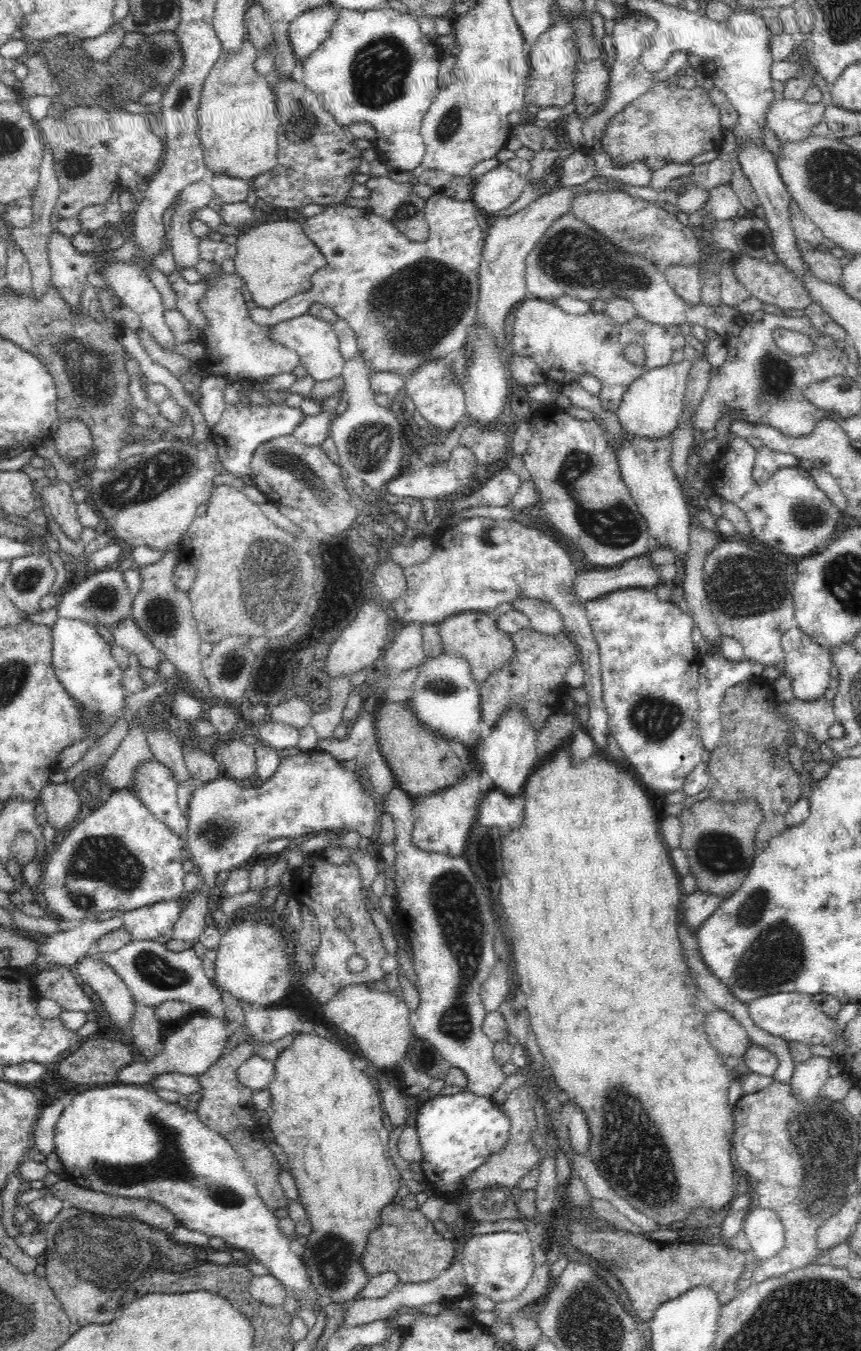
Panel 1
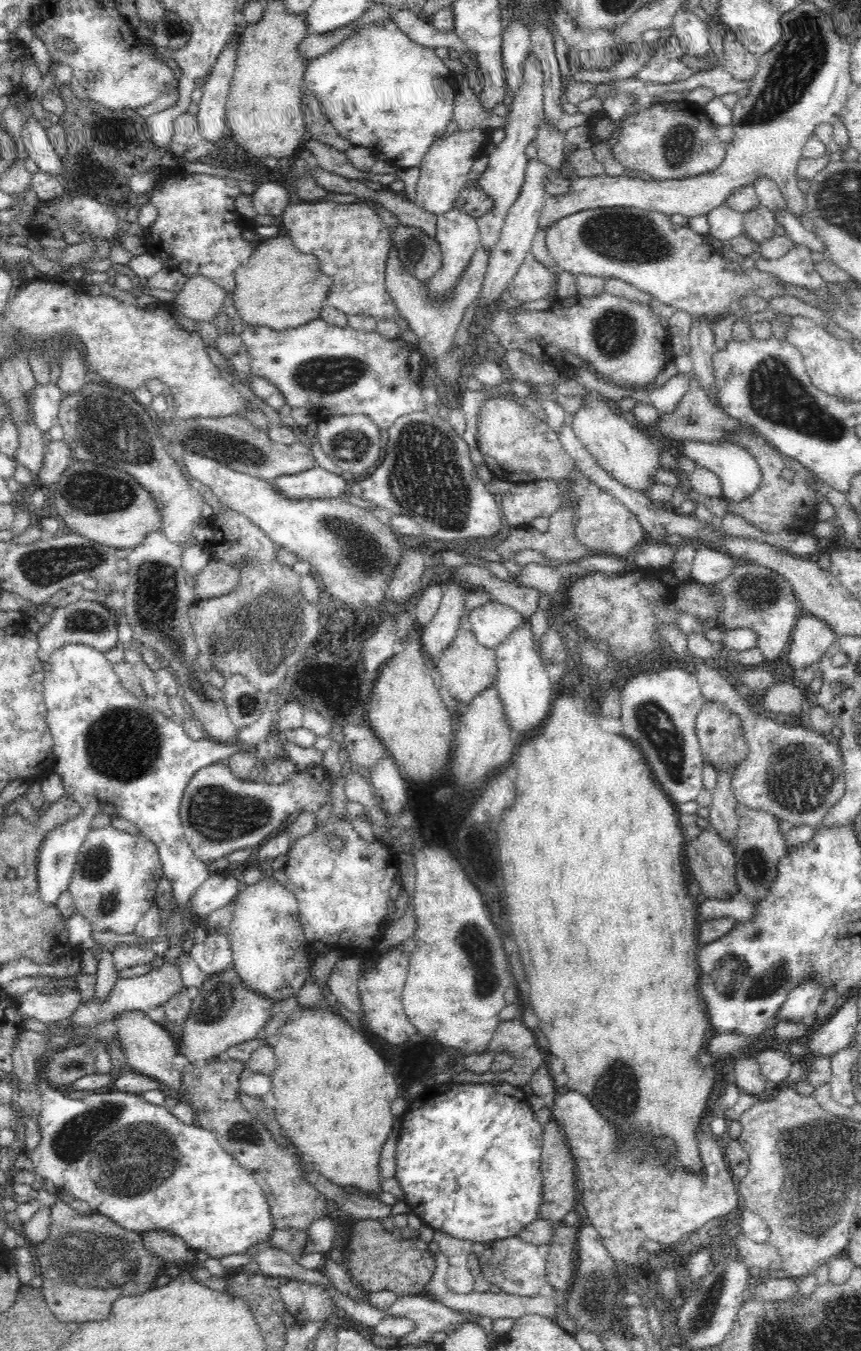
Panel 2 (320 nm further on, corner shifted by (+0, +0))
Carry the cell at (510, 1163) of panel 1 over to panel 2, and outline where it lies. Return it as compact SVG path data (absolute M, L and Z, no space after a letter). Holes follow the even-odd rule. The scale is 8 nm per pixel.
M551 1118L543 1128L542 1134L542 1200L540 1200L540 1216L546 1220L563 1222L564 1216L574 1210L577 1204L576 1186L574 1185L575 1160L571 1155L565 1134L560 1130L560 1125Z

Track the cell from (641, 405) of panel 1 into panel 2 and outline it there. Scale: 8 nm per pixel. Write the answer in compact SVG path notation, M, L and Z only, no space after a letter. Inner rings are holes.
M688 373L678 374L672 377L663 386L651 390L650 392L640 392L636 396L636 401L640 400L644 404L652 405L656 408L660 416L662 414L672 414L684 394L691 388L691 376Z

